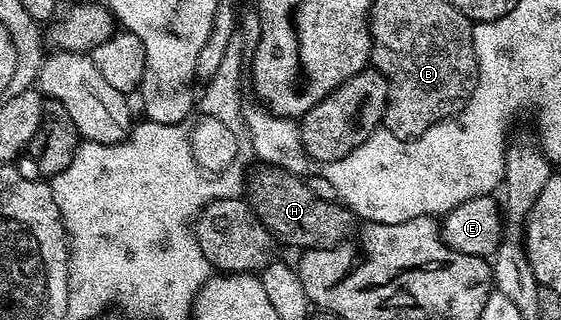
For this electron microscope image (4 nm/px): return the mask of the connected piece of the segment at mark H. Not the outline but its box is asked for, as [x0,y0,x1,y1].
[248,163,356,247]

